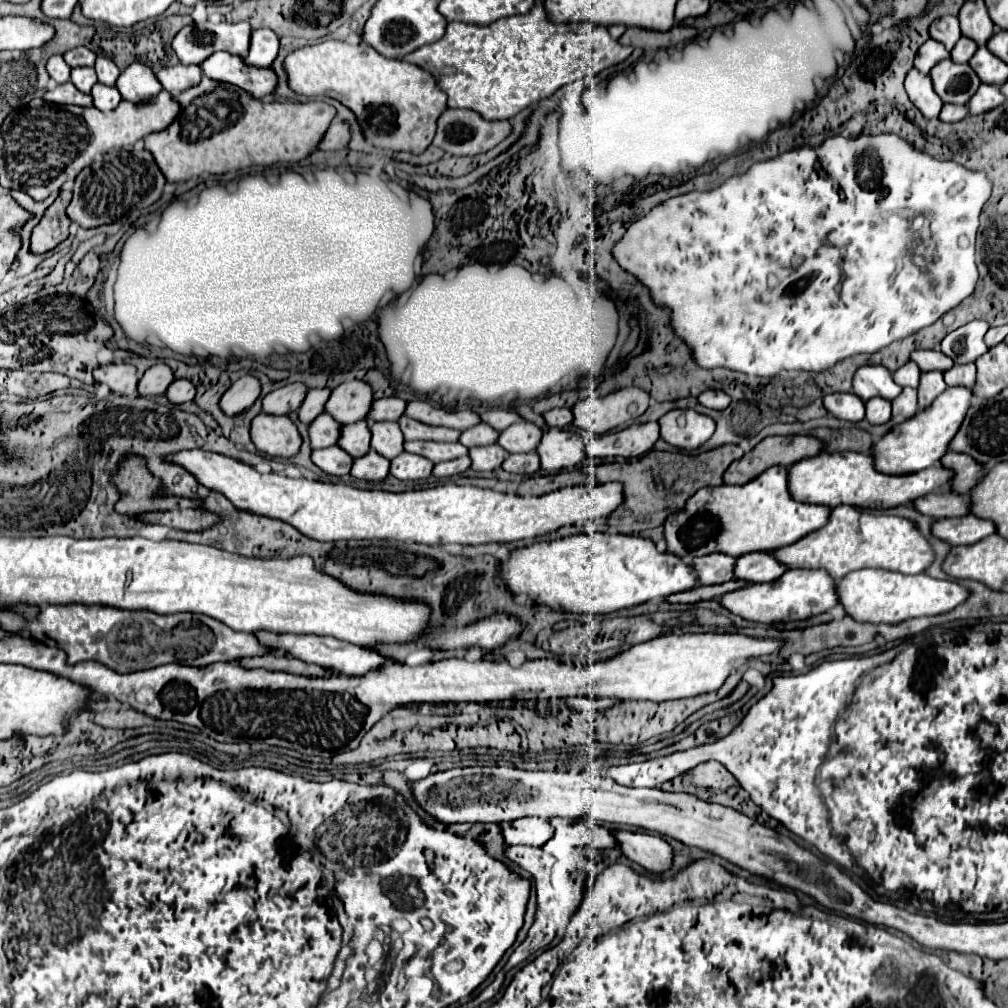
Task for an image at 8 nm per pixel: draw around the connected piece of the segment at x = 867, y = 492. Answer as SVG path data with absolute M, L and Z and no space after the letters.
M834 452L834 454L818 454L806 460L800 460L798 464L788 466L790 468L790 494L798 502L808 504L822 504L828 508L846 504L854 508L894 508L900 504L908 504L920 496L930 494L938 486L946 486L950 482L952 472L940 464L934 468L926 468L922 472L912 474L900 474L900 476L888 476L874 470L872 456L858 454L858 452Z

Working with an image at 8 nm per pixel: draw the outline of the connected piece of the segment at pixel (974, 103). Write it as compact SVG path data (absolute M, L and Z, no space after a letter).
M980 84L978 92L968 100L970 106L970 114L984 114L988 110L994 110L996 106L1000 106L1006 98L1002 96L998 86L992 84Z

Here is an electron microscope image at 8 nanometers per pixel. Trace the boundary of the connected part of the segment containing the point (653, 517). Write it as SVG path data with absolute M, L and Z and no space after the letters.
M736 444L718 446L710 452L702 452L696 456L686 456L680 452L654 452L650 450L642 458L634 462L614 462L604 464L596 470L596 482L620 482L622 492L626 492L626 500L622 508L616 508L608 518L608 526L618 532L640 532L646 528L662 526L666 516L682 510L686 500L702 486L720 486L722 474L730 466L732 460L740 458L744 452Z

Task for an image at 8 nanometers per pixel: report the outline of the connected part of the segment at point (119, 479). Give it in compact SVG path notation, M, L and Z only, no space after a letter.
M128 456L122 460L118 472L114 474L116 486L122 492L116 510L120 514L152 512L152 510L174 510L174 508L196 508L196 500L188 498L152 498L152 492L158 488L158 480L146 470L144 458Z

